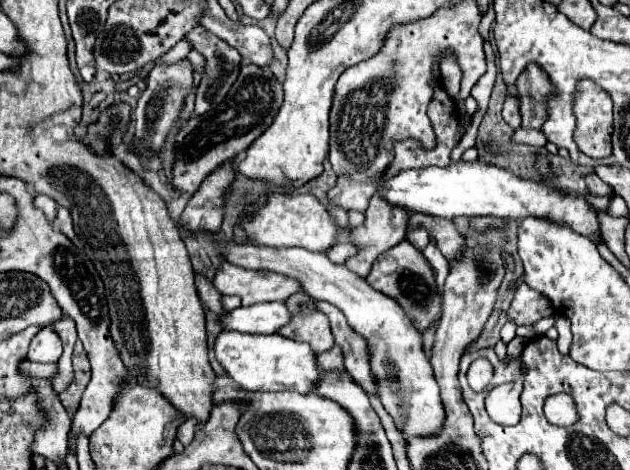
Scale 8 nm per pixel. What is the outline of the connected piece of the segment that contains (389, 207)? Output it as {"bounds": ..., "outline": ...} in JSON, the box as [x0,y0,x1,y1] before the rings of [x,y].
{"bounds":[346,194,410,276],"outline":[[[374,194],[372,200],[370,200],[370,208],[366,210],[366,222],[364,222],[362,226],[354,228],[352,234],[350,234],[350,240],[360,248],[360,252],[346,262],[348,270],[352,270],[352,272],[356,272],[356,274],[362,274],[362,276],[368,276],[368,272],[370,272],[372,264],[376,262],[376,258],[378,258],[384,250],[388,250],[388,248],[392,248],[392,246],[396,246],[398,242],[404,240],[404,232],[406,232],[408,218],[410,218],[410,212],[408,212],[406,208],[394,206],[394,204],[386,202],[384,196]]]}

